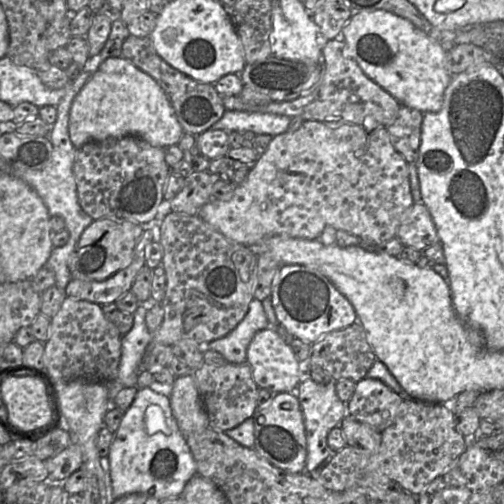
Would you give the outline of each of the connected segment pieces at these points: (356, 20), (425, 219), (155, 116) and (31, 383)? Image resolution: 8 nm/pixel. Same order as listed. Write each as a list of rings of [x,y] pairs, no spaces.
[[[383,9],[361,10],[351,16],[342,32],[347,55],[357,62],[370,79],[391,94],[402,106],[422,113],[438,112],[442,108],[445,90],[453,78],[447,69],[447,51],[412,22]]]
[[[413,203],[403,213],[396,237],[403,246],[418,251],[439,242],[435,224],[423,203]]]
[[[122,56],[108,57],[74,97],[69,115],[69,137],[77,148],[93,140],[136,136],[155,147],[177,145],[184,130],[161,86]]]
[[[8,377],[2,383],[1,394],[8,419],[15,427],[30,430],[49,421],[45,387],[38,378]]]

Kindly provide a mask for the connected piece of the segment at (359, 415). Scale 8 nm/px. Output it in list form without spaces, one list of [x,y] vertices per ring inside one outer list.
[[[364,378],[346,404],[347,416],[382,432],[393,423],[403,400],[382,381]]]

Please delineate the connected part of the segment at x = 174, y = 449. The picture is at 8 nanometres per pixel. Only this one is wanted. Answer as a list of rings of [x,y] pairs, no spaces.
[[[150,387],[138,389],[114,433],[107,457],[113,499],[131,493],[144,494],[151,502],[179,497],[187,482],[198,474],[185,436],[173,416],[170,398]]]

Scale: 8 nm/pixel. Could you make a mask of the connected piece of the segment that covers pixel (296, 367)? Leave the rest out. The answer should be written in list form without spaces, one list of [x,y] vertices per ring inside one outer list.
[[[274,328],[256,333],[247,349],[247,364],[256,385],[272,394],[295,392],[304,376],[304,366],[296,358],[289,343]]]

